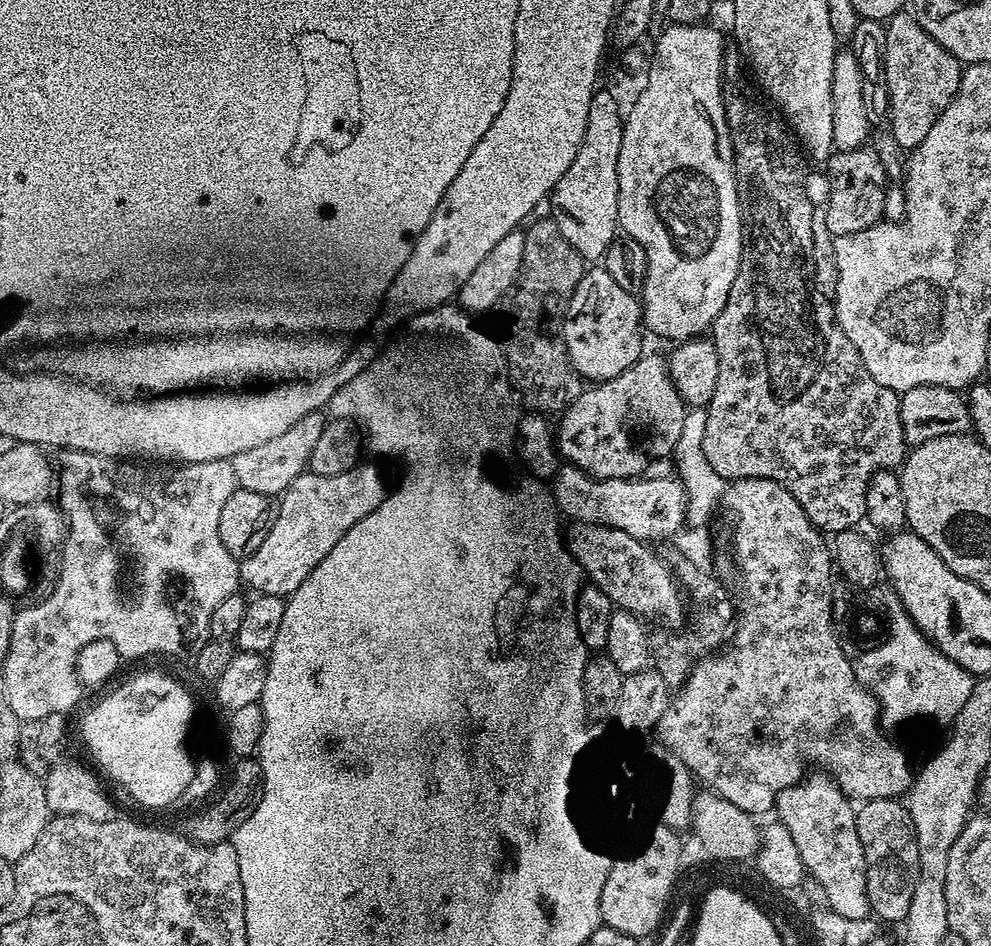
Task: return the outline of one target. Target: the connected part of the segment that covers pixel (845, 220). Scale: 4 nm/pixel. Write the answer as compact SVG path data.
M870 146L855 148L849 152L833 151L826 161L828 167L828 202L826 221L834 237L858 234L870 226L881 223L884 203L888 196L884 187L890 184L878 156Z

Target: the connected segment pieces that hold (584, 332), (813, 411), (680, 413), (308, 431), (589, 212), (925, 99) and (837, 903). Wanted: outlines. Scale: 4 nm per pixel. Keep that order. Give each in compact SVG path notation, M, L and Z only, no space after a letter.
M603 266L589 267L579 286L567 330L573 360L577 368L589 376L616 375L636 356L637 337L642 333L641 301L633 293L622 290Z
M728 50L724 54L724 75L722 77L722 91L724 93L724 109L726 110L726 116L728 118L728 125L730 126L730 134L732 135L732 154L736 161L736 178L737 181L743 182L746 185L746 216L750 221L750 231L746 236L746 247L744 249L744 255L740 258L740 269L738 274L734 278L734 286L730 286L730 294L726 298L726 306L722 306L722 310L718 314L718 318L712 323L710 329L710 338L714 342L714 346L718 350L718 386L714 386L714 398L710 398L710 402L706 406L706 432L703 439L703 449L706 452L707 461L711 466L714 466L714 470L718 472L726 482L734 480L745 480L746 478L766 478L767 480L773 480L778 482L786 490L790 490L790 494L794 494L796 501L802 506L802 510L806 510L806 518L810 518L810 522L819 528L821 533L835 534L840 531L846 531L848 529L855 529L866 517L866 492L868 490L868 483L870 478L876 472L883 472L885 470L896 470L904 463L906 455L906 445L904 443L904 435L902 434L902 414L900 413L900 398L894 391L890 390L886 386L882 386L882 382L874 382L873 376L870 374L870 370L866 370L866 366L862 362L862 358L858 354L858 350L854 350L854 342L850 342L850 338L846 338L846 334L840 329L840 323L836 320L836 309L833 301L829 297L824 296L820 292L816 291L816 284L813 280L815 274L814 258L812 257L812 238L811 238L811 216L814 207L814 201L808 197L808 188L804 185L804 156L800 153L800 148L791 140L789 129L785 127L779 119L775 120L766 109L760 105L760 100L752 92L747 92L744 89L744 84L740 81L740 64L742 68L742 57L739 51Z
M645 354L616 383L577 396L564 408L555 433L556 446L567 463L599 479L640 478L652 460L673 455L687 411L667 361Z
M323 411L306 414L306 418L294 422L290 430L282 430L270 442L262 442L262 446L254 446L254 450L242 450L242 454L231 459L234 466L234 478L237 488L245 488L257 494L271 498L279 497L308 467L310 453L313 452L318 437L322 435L326 423Z
M597 90L590 98L590 114L586 114L586 134L570 170L558 178L550 193L551 203L556 203L568 216L555 217L558 230L585 261L596 262L612 247L618 236L618 153L622 150L625 113L612 92Z
M911 11L895 12L884 24L884 81L888 87L888 128L899 146L911 150L930 134L930 126L938 122L942 110L950 106L958 86L962 65L916 20Z
M827 774L809 775L806 782L801 782L781 792L776 800L775 811L780 812L779 823L790 830L790 838L794 838L794 846L798 846L798 854L802 854L802 862L807 875L826 886L828 908L846 916L865 917L870 913L868 895L866 894L866 858L862 854L862 842L858 842L858 826L856 825L856 808L853 801L836 785Z

